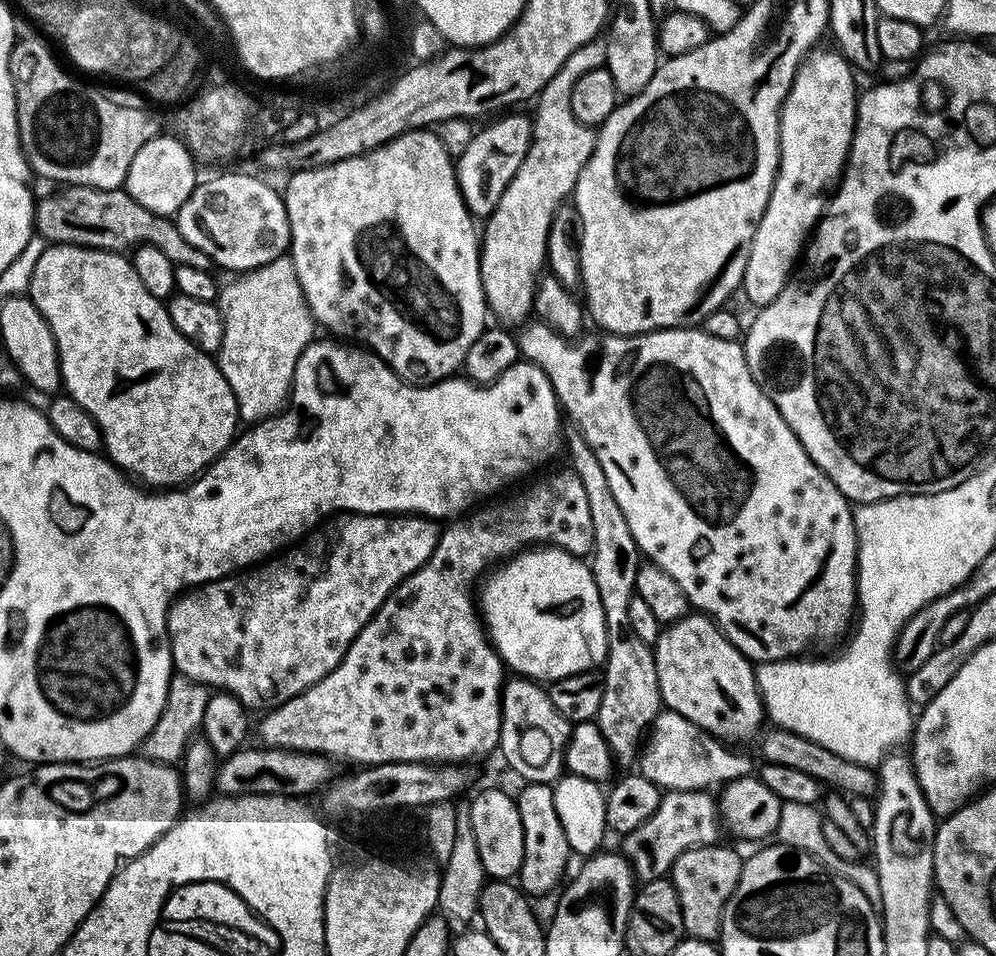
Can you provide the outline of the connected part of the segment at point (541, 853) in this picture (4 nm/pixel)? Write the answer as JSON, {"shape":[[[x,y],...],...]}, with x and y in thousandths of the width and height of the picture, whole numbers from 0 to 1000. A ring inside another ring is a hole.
{"shape":[[[527,819],[525,823],[516,833],[520,843],[520,856],[524,856],[526,873],[526,896],[520,913],[520,925],[531,938],[537,939],[567,919],[570,895],[573,896],[575,890],[572,881],[568,881],[568,871],[564,868],[564,859],[560,857],[560,847],[556,847],[554,820]]]}

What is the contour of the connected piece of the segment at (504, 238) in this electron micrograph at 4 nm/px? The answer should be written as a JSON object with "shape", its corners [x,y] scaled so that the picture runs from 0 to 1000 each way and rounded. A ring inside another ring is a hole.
{"shape":[[[596,41],[591,46],[580,48],[580,52],[576,52],[576,56],[572,56],[572,61],[564,65],[560,77],[556,77],[556,82],[548,86],[548,90],[536,105],[538,121],[533,122],[534,147],[528,157],[528,165],[524,165],[524,174],[520,174],[520,182],[512,186],[512,195],[504,199],[504,207],[500,207],[500,215],[494,221],[494,225],[489,227],[487,234],[490,235],[487,238],[485,235],[482,253],[482,290],[486,300],[486,317],[489,325],[493,329],[495,326],[502,334],[499,336],[503,340],[522,341],[535,329],[538,299],[547,283],[550,270],[552,236],[556,232],[559,220],[569,210],[566,208],[569,205],[571,208],[577,202],[580,182],[584,182],[598,152],[598,138],[591,131],[580,128],[580,123],[576,123],[576,115],[572,115],[572,98],[576,98],[576,86],[580,86],[584,77],[606,70],[607,65],[606,42]]]}

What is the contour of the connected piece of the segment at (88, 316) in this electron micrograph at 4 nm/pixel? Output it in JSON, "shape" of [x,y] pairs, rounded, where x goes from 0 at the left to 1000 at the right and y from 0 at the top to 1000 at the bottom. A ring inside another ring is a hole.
{"shape":[[[53,254],[51,257],[45,258],[42,270],[38,270],[38,278],[34,278],[34,287],[28,296],[27,309],[31,310],[34,320],[38,320],[42,333],[46,333],[46,337],[54,349],[54,358],[58,362],[60,371],[60,396],[63,409],[75,416],[92,434],[94,441],[100,448],[102,469],[107,480],[111,481],[121,494],[136,500],[142,507],[148,508],[150,512],[173,513],[200,498],[237,459],[239,455],[237,417],[227,395],[221,389],[220,380],[210,369],[195,363],[177,344],[175,337],[171,337],[171,328],[166,315],[155,312],[155,308],[151,308],[151,303],[147,303],[147,299],[143,299],[139,287],[133,281],[133,273],[128,267],[121,266],[119,263],[80,258],[77,255]]]}

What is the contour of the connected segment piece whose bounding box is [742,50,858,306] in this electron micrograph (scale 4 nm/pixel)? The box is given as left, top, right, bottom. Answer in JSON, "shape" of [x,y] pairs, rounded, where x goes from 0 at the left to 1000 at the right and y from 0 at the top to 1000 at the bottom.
{"shape":[[[816,52],[808,59],[799,74],[795,92],[789,98],[787,110],[783,112],[783,172],[779,175],[779,189],[771,214],[761,232],[755,255],[751,258],[745,298],[752,319],[755,320],[766,320],[781,312],[796,288],[819,235],[823,233],[823,227],[827,225],[833,198],[842,189],[851,169],[851,158],[859,135],[860,76],[842,53],[823,53]]]}

